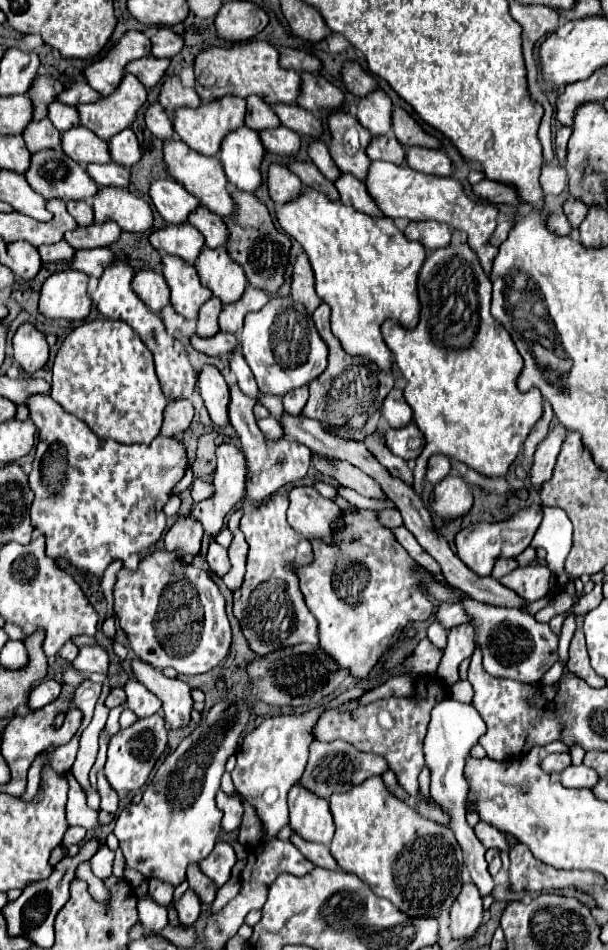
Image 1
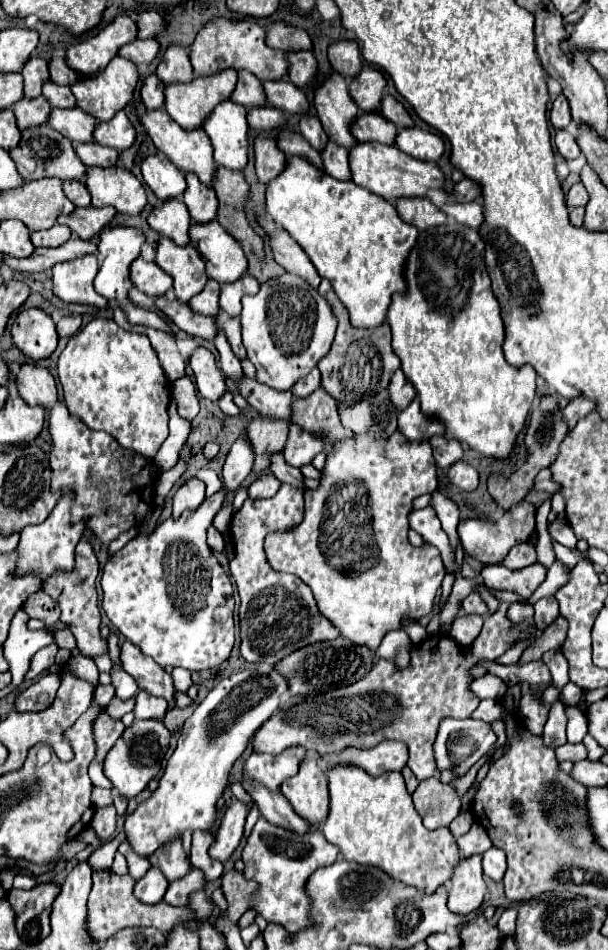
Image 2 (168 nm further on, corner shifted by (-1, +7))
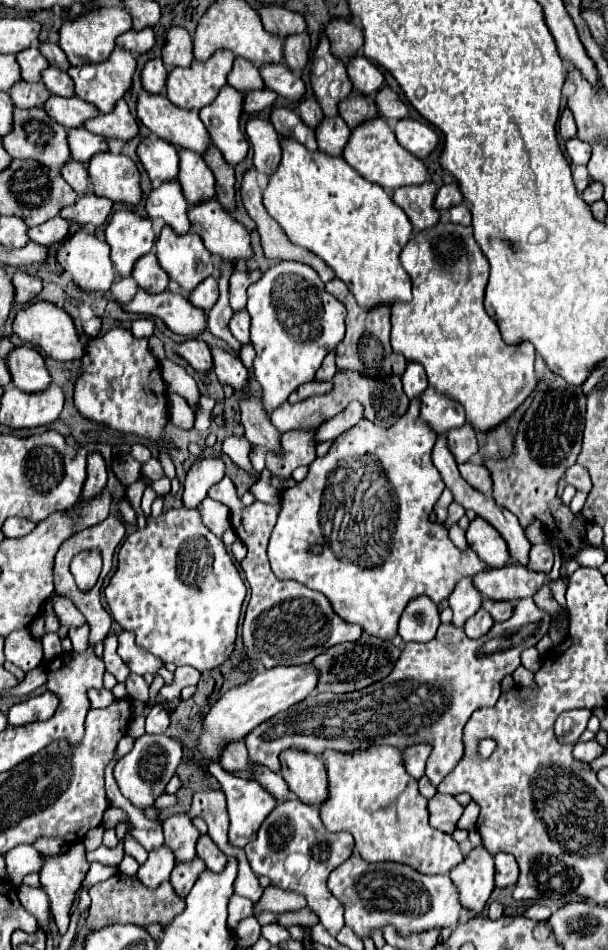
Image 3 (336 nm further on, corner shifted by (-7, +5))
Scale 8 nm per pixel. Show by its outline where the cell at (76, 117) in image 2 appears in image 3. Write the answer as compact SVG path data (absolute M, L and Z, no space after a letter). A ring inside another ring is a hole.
M51 95L43 107L51 119L55 119L59 125L63 125L65 129L75 129L75 127L83 127L85 121L95 119L99 115L97 107L85 103L79 97L73 99L65 99L59 95Z

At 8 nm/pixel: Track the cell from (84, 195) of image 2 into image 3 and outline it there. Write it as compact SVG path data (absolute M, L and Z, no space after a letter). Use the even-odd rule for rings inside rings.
M69 161L65 167L63 167L63 179L73 187L73 191L77 195L85 195L87 191L91 191L89 187L89 175L87 171L83 169L83 163L77 163L77 161Z

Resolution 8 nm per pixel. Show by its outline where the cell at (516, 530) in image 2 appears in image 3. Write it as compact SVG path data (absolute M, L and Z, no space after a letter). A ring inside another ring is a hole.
M481 517L471 521L467 529L467 543L487 567L505 567L511 561L505 539L501 539L499 533Z

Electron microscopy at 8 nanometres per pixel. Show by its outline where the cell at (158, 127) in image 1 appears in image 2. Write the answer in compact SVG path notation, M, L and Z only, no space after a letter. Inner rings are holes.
M149 75L143 79L143 87L141 87L141 99L145 103L147 109L161 109L165 103L165 85L163 81L159 81L157 75Z

